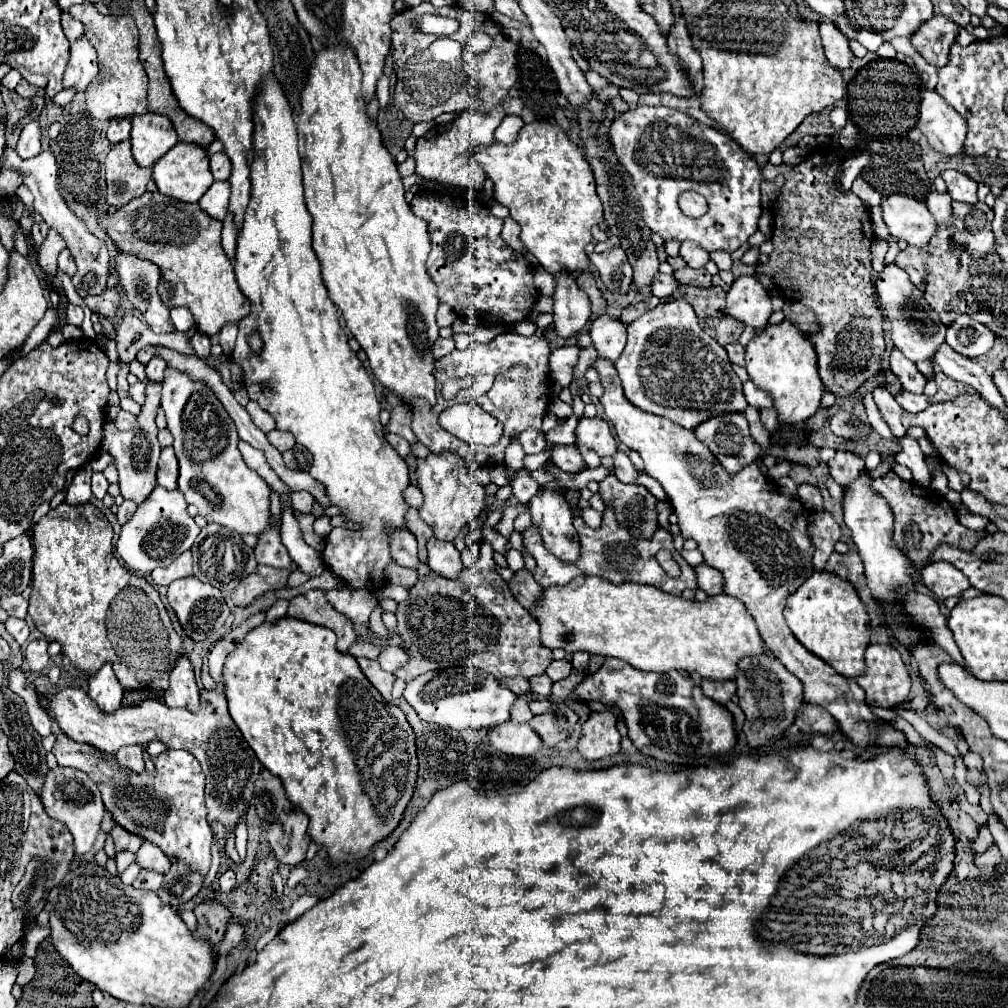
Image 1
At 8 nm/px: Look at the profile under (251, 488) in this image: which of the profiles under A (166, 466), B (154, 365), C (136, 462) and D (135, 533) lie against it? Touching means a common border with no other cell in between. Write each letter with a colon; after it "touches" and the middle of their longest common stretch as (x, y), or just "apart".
A: touches (178, 466)
B: touches (162, 374)
C: touches (160, 394)
D: touches (183, 495)

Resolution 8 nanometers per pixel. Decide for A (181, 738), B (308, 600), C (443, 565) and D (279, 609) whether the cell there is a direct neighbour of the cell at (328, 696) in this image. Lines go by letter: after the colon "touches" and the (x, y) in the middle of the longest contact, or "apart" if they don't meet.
A: touches (240, 731)
B: touches (320, 625)
C: apart
D: touches (276, 619)

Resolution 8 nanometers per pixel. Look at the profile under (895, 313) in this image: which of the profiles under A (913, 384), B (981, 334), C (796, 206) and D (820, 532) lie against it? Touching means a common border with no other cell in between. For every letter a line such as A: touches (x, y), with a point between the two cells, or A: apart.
A: touches (904, 355)
B: touches (945, 334)
C: touches (876, 301)
D: apart

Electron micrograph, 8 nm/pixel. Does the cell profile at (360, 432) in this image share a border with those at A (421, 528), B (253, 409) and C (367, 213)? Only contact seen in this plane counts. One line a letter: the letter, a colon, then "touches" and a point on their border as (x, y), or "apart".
A: touches (406, 517)
B: touches (265, 411)
C: touches (312, 221)

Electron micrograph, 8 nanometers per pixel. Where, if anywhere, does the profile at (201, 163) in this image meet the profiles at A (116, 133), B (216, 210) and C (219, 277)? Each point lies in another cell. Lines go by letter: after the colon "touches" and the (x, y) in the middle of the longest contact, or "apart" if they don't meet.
A: apart
B: touches (206, 192)
C: touches (175, 199)

